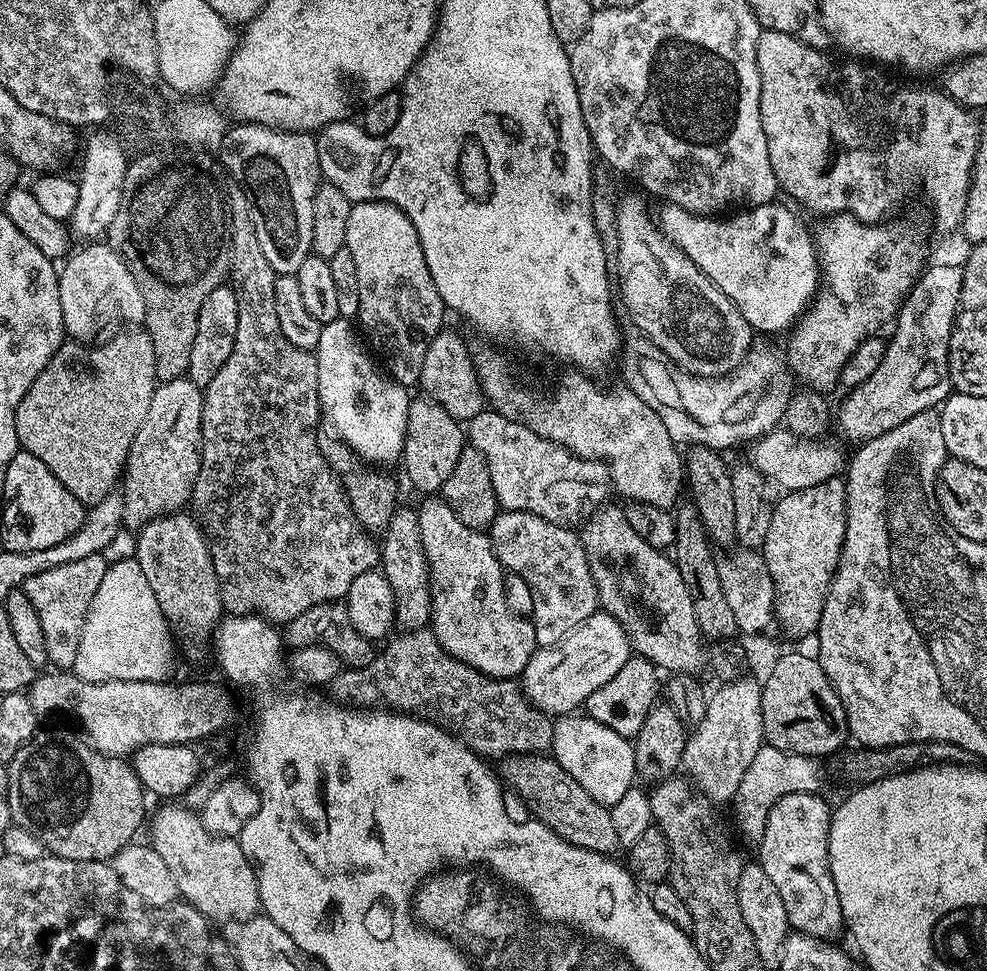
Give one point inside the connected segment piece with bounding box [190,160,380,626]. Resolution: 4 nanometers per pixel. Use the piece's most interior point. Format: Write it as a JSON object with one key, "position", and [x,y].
{"position":[280,531]}

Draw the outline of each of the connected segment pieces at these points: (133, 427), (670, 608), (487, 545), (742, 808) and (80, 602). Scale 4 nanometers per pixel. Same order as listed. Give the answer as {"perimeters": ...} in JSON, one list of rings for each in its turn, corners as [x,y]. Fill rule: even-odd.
{"perimeters":[[[[121,330],[115,336],[97,343],[95,346],[79,342],[65,342],[60,345],[59,350],[54,354],[54,358],[50,358],[50,362],[44,367],[42,374],[38,374],[38,378],[34,378],[34,382],[30,386],[30,390],[26,390],[22,402],[18,402],[16,433],[18,434],[20,448],[25,452],[34,454],[34,458],[38,458],[38,462],[45,464],[46,470],[50,470],[50,474],[54,474],[54,478],[58,478],[58,482],[62,482],[62,486],[66,486],[66,490],[70,490],[70,494],[74,494],[74,498],[78,498],[81,504],[91,506],[102,502],[102,498],[113,495],[115,488],[112,487],[115,484],[117,487],[118,481],[121,479],[124,464],[128,460],[130,446],[134,442],[142,422],[146,422],[146,410],[150,410],[150,398],[157,383],[154,342],[150,342],[150,334],[146,330]]],[[[600,506],[584,524],[584,532],[579,533],[582,546],[586,550],[586,558],[590,566],[590,574],[594,578],[596,599],[599,607],[613,616],[628,635],[631,651],[637,656],[656,665],[657,669],[665,673],[675,674],[687,672],[699,673],[700,663],[705,663],[706,648],[702,643],[700,625],[695,620],[694,602],[691,601],[690,590],[687,589],[685,579],[679,573],[679,566],[667,551],[650,546],[650,542],[642,542],[637,532],[626,522],[623,507],[606,508]]],[[[428,498],[421,508],[418,508],[418,530],[422,534],[422,546],[426,554],[426,562],[428,563],[428,581],[432,587],[432,619],[430,621],[430,630],[436,635],[436,641],[443,646],[450,655],[458,658],[462,662],[466,662],[472,668],[478,669],[482,674],[493,676],[499,680],[511,680],[519,677],[523,673],[525,666],[530,662],[530,658],[536,653],[536,631],[532,625],[531,619],[515,616],[512,608],[508,605],[508,596],[504,593],[504,576],[505,569],[500,566],[500,559],[496,557],[496,551],[492,549],[491,539],[483,531],[471,528],[470,526],[462,526],[462,522],[458,522],[458,514],[454,514],[454,510],[450,510],[448,503],[443,498]]],[[[761,746],[758,754],[754,754],[754,762],[750,762],[750,770],[742,774],[742,782],[738,782],[738,790],[734,797],[736,804],[736,824],[746,839],[755,841],[759,833],[764,831],[766,818],[778,802],[778,798],[786,798],[786,794],[799,792],[819,793],[820,772],[816,769],[817,761],[811,756],[795,756],[771,746]]],[[[103,555],[78,558],[78,562],[66,562],[62,566],[42,570],[22,585],[22,591],[30,598],[30,602],[34,602],[34,610],[38,610],[38,622],[42,622],[48,659],[57,669],[68,670],[73,667],[91,599],[107,572],[109,561],[104,559]]]]}

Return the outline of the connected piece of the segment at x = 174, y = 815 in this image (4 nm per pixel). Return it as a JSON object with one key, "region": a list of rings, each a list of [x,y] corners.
{"region":[[[172,802],[169,808],[160,808],[156,812],[156,817],[152,820],[152,837],[150,843],[154,850],[158,850],[158,854],[162,854],[162,862],[166,862],[166,866],[170,866],[170,874],[174,874],[174,882],[176,883],[176,891],[187,903],[191,904],[193,908],[202,913],[203,916],[208,917],[209,921],[216,922],[216,920],[236,920],[232,922],[246,922],[249,917],[257,915],[261,911],[262,901],[260,898],[260,883],[256,880],[256,870],[248,856],[241,850],[239,843],[230,836],[216,836],[203,825],[201,817],[191,812],[188,808],[179,808],[179,803]]]}

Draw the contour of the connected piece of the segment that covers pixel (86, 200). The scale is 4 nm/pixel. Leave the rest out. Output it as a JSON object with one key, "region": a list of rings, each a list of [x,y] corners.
{"region":[[[96,130],[92,137],[88,140],[88,145],[83,145],[82,156],[84,152],[84,169],[78,175],[78,206],[74,206],[74,214],[70,221],[71,229],[80,236],[88,236],[84,238],[100,238],[107,233],[110,222],[114,222],[114,214],[118,214],[118,206],[122,198],[122,186],[124,179],[128,173],[130,163],[129,157],[124,157],[124,148],[111,136],[108,132],[100,132],[104,130]]]}

